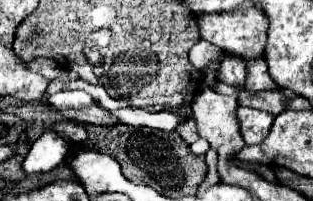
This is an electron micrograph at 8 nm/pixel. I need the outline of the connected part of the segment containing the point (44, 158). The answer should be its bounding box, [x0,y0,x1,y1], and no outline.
[23,133,67,175]

